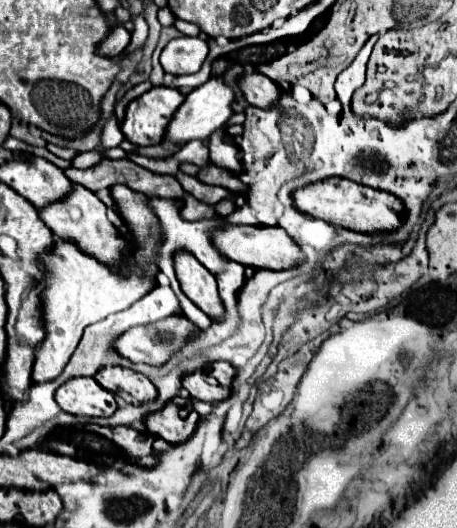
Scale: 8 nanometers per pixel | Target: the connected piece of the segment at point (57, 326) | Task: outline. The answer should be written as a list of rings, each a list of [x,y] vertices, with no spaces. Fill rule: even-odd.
[[[125,184],[111,186],[111,198],[113,198],[115,206],[121,210],[121,220],[123,220],[125,230],[127,230],[127,232],[119,232],[121,238],[125,240],[125,250],[123,250],[125,264],[121,268],[111,268],[109,264],[83,252],[73,240],[63,240],[63,238],[55,238],[55,242],[49,246],[49,250],[43,252],[39,258],[39,268],[43,272],[43,284],[45,284],[45,288],[41,292],[39,316],[41,316],[41,326],[45,330],[45,338],[35,348],[35,362],[33,362],[33,380],[35,382],[53,380],[53,378],[57,378],[57,374],[61,374],[61,368],[69,362],[73,350],[77,348],[77,344],[81,340],[85,326],[99,322],[99,320],[107,318],[109,314],[115,314],[115,312],[129,308],[143,294],[153,290],[153,286],[157,286],[157,274],[161,272],[159,270],[159,248],[163,242],[163,238],[161,238],[163,232],[161,232],[161,224],[159,224],[157,214],[149,206],[149,200],[153,200],[153,198],[147,194],[135,192]]]

